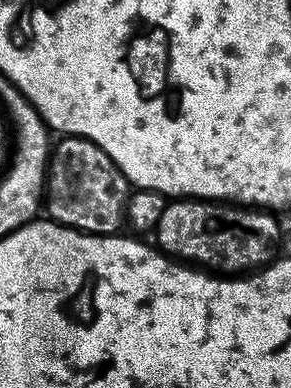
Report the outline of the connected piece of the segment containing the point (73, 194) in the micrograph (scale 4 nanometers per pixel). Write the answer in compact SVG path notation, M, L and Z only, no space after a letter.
M82 136L58 139L47 165L48 215L59 224L67 224L83 232L100 233L101 228L101 147Z

